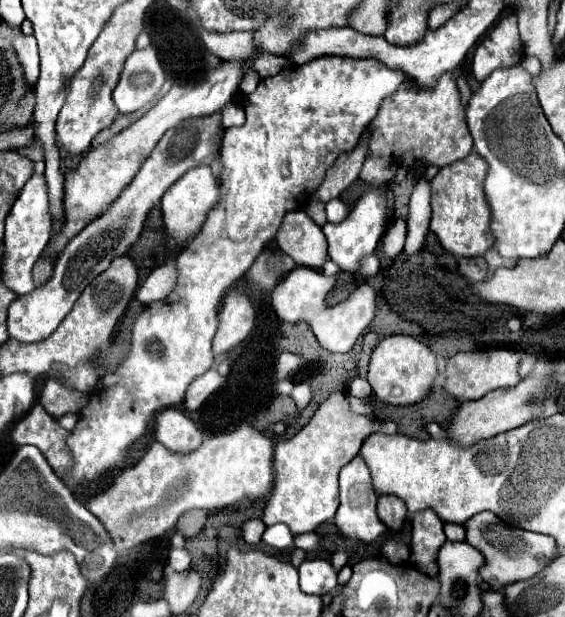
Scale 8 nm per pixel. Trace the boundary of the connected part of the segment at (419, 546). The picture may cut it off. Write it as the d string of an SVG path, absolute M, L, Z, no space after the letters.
M420 511L412 517L412 539L410 539L410 563L430 577L438 577L436 557L446 541L440 517L432 511Z

